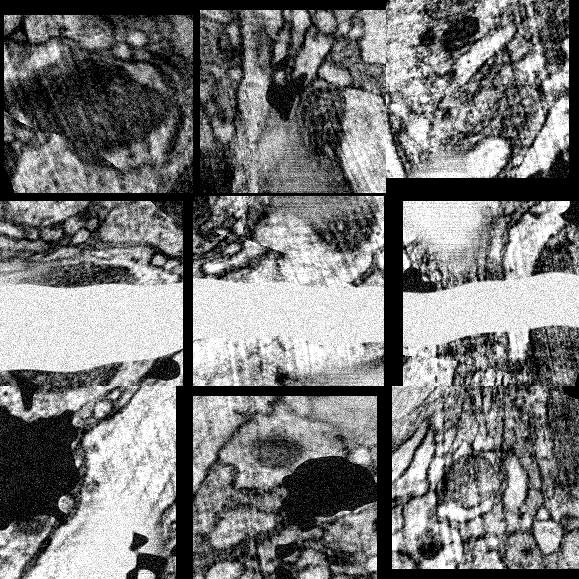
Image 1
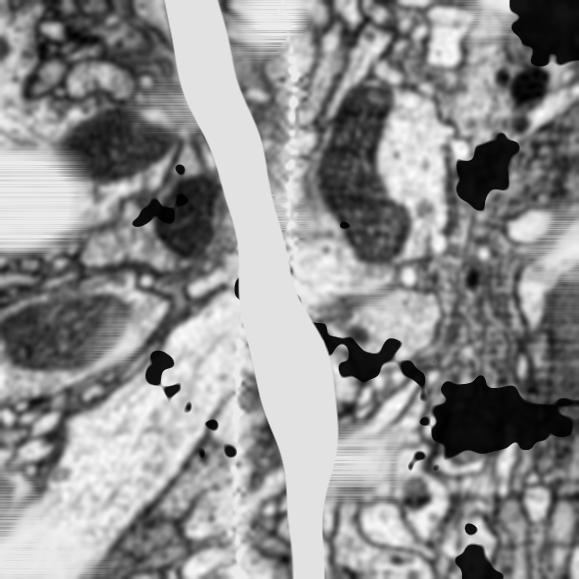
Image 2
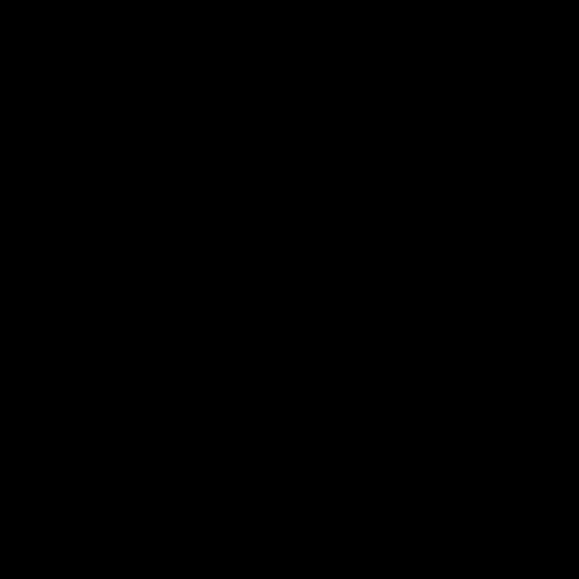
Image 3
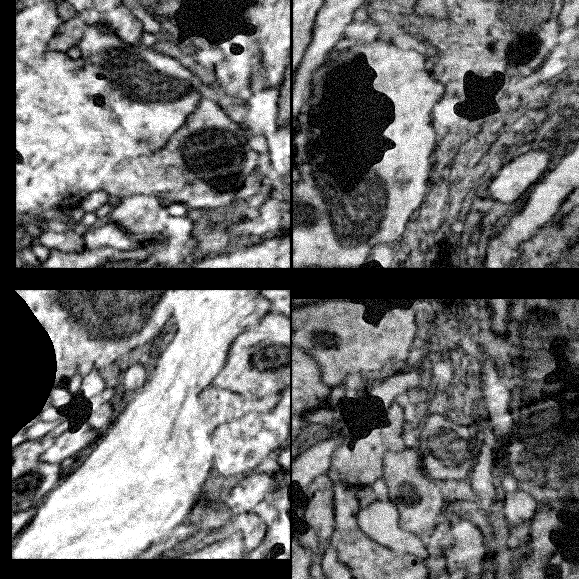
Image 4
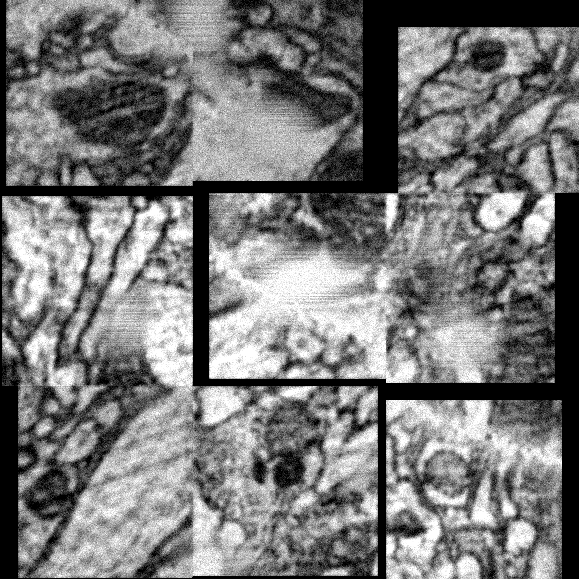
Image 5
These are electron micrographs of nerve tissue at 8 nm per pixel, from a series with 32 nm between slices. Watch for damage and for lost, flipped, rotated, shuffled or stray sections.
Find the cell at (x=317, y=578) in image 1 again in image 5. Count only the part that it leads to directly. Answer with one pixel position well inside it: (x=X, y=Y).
(x=536, y=171)

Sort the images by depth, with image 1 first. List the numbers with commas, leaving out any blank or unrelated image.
1, 2, 4, 5

